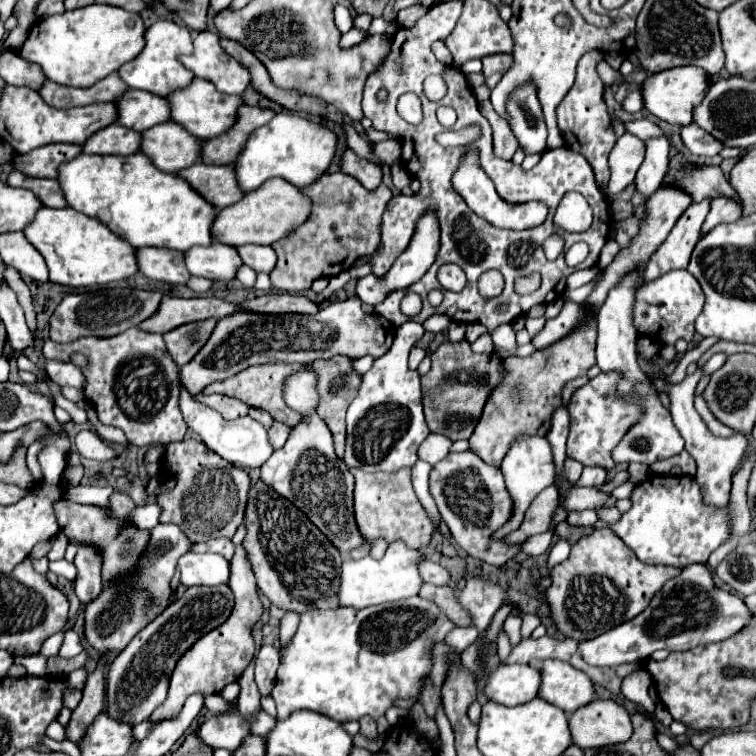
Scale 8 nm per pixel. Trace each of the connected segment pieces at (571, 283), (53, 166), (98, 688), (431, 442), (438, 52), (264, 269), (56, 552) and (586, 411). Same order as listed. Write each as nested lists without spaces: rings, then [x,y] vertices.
[[[590,267],[590,269],[586,269],[586,271],[576,269],[576,271],[566,279],[566,289],[576,289],[582,287],[582,285],[586,285],[588,281],[592,281],[592,279],[596,277],[596,273],[598,273],[598,267]]]
[[[72,143],[44,145],[40,149],[26,153],[26,155],[18,155],[14,159],[14,167],[30,177],[56,179],[60,165],[64,161],[72,161],[80,153],[82,153],[82,149],[78,145],[72,145]]]
[[[102,653],[96,669],[90,673],[88,683],[82,691],[82,701],[78,703],[78,707],[72,711],[72,719],[66,727],[66,735],[72,743],[80,743],[84,739],[84,733],[88,729],[88,725],[104,711],[106,705],[106,677],[104,677],[104,669],[106,669],[106,655]]]
[[[430,433],[418,449],[418,457],[430,465],[442,461],[452,447],[452,439],[446,439],[442,433]]]
[[[434,41],[434,43],[432,43],[432,51],[434,51],[434,55],[436,55],[436,59],[438,59],[440,63],[452,65],[452,55],[448,53],[444,41]]]
[[[242,245],[238,247],[242,261],[258,273],[272,273],[276,267],[276,251],[264,245]]]
[[[58,533],[54,539],[52,539],[52,549],[48,553],[48,559],[54,561],[54,559],[62,559],[64,557],[64,551],[66,551],[66,537],[64,533]]]
[[[600,373],[590,379],[582,389],[578,389],[570,399],[570,435],[568,435],[568,457],[574,457],[582,465],[614,469],[616,461],[612,461],[612,449],[620,443],[620,437],[628,433],[628,429],[644,415],[640,403],[634,401],[632,395],[622,395],[618,391],[620,373]]]

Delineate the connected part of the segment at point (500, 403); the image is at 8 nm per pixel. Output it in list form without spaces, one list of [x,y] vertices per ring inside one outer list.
[[[596,319],[588,321],[572,335],[564,337],[556,345],[536,351],[530,357],[508,357],[504,359],[504,369],[508,377],[492,391],[480,423],[470,437],[470,449],[478,453],[486,463],[500,465],[510,441],[518,433],[546,435],[550,429],[552,411],[562,403],[562,389],[568,381],[586,375],[586,371],[596,363]]]

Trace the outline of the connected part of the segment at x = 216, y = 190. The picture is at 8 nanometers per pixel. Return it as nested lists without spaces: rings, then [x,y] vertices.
[[[196,163],[190,169],[178,173],[184,177],[202,197],[206,197],[216,209],[238,203],[246,193],[240,189],[236,179],[236,167],[232,165],[204,165]]]

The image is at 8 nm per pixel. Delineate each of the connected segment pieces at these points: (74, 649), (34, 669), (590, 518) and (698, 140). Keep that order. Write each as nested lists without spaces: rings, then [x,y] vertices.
[[[72,629],[66,631],[64,643],[62,643],[62,647],[60,647],[60,655],[62,655],[62,657],[76,657],[80,651],[84,651],[84,647],[82,647],[82,641],[80,641],[78,633],[72,631]]]
[[[28,655],[28,657],[14,657],[14,663],[24,665],[30,675],[44,675],[46,673],[46,657],[44,655]]]
[[[595,510],[572,512],[568,514],[566,521],[570,525],[596,525],[598,523],[598,513]]]
[[[690,123],[690,125],[682,127],[680,135],[682,135],[682,141],[684,141],[686,149],[692,155],[714,157],[724,147],[724,145],[720,145],[720,141],[716,141],[716,137],[712,137],[710,133],[704,133],[704,129],[700,129],[696,123]]]

